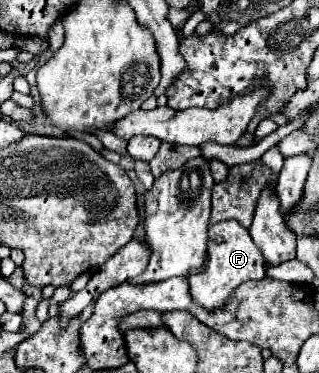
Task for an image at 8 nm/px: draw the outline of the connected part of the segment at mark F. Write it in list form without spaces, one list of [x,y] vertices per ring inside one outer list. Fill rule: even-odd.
[[[223,221],[223,223],[209,225],[209,237],[211,237],[211,245],[209,245],[207,267],[197,275],[189,275],[189,285],[191,285],[191,297],[201,307],[215,309],[221,307],[229,299],[233,289],[239,287],[241,283],[251,279],[263,279],[265,261],[259,247],[251,241],[249,231],[243,225],[239,225],[239,221]],[[215,237],[223,237],[223,243],[217,243]]]

